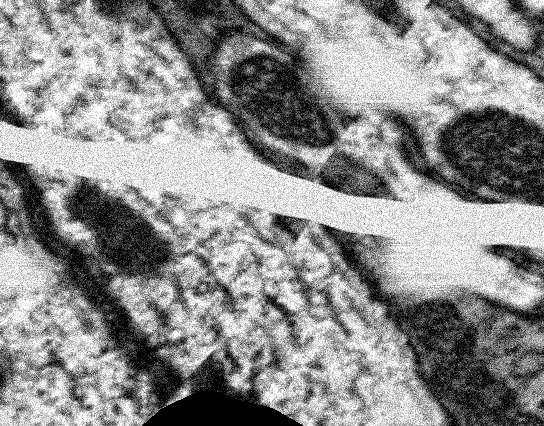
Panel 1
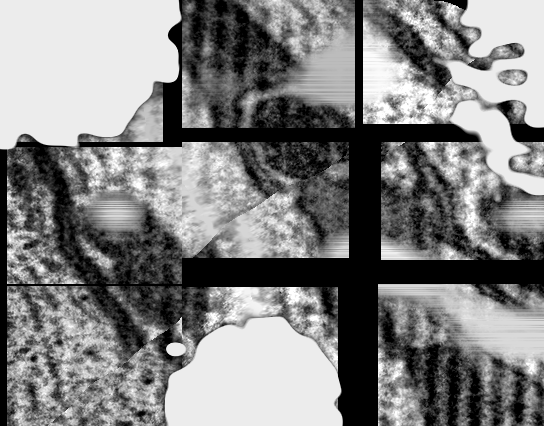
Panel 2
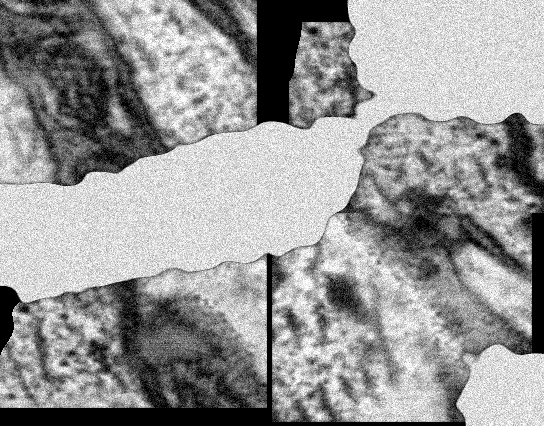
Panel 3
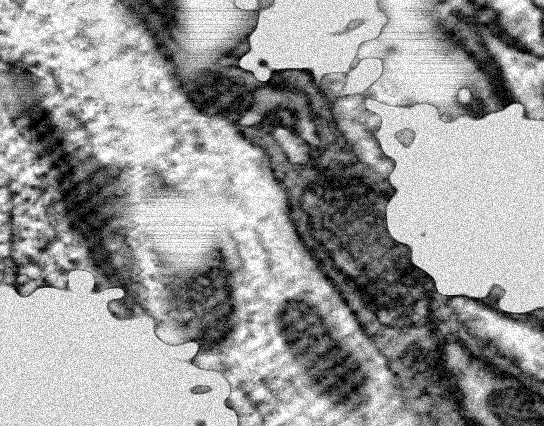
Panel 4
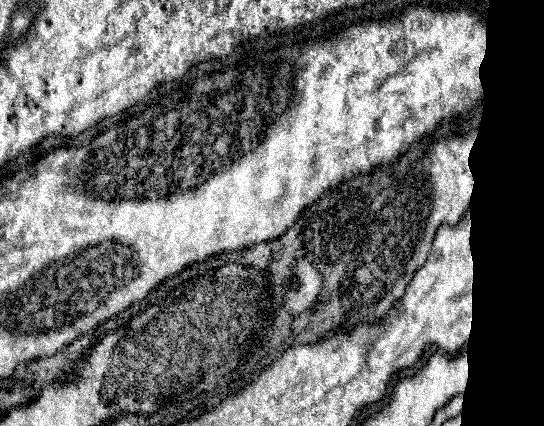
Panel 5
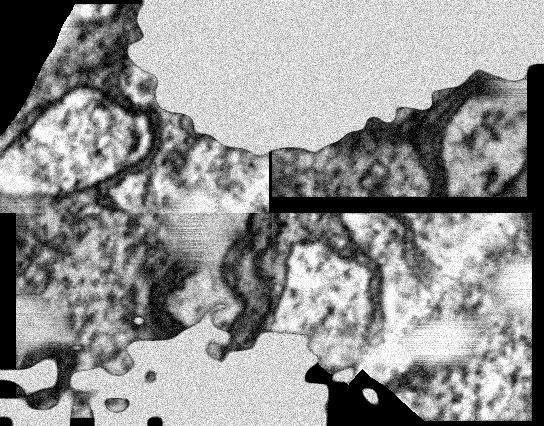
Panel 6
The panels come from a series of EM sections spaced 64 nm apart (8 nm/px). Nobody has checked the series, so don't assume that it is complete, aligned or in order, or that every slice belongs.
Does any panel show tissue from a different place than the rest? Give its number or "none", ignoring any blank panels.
6

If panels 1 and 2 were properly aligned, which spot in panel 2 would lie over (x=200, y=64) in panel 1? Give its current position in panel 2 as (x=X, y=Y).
(x=225, y=101)

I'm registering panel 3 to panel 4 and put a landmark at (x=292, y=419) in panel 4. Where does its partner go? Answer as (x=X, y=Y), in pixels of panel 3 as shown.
(x=325, y=390)

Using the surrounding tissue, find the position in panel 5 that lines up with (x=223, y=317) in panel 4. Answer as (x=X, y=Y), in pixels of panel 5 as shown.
(x=123, y=189)

